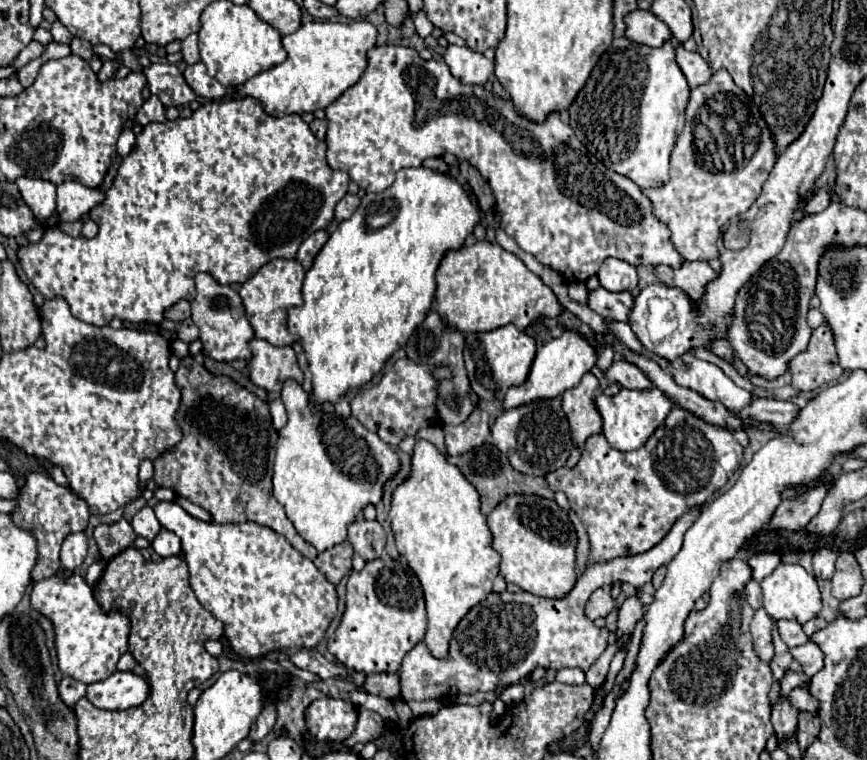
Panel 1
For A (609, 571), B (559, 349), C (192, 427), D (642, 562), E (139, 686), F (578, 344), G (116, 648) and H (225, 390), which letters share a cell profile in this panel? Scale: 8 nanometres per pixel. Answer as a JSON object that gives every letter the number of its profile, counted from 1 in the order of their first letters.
{"A":1,"B":2,"C":3,"D":1,"E":4,"F":2,"G":5,"H":3}

